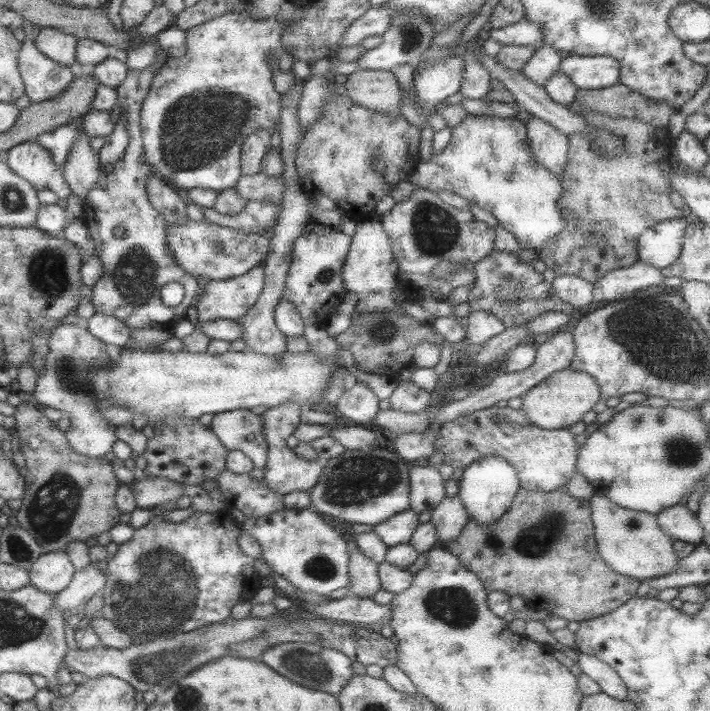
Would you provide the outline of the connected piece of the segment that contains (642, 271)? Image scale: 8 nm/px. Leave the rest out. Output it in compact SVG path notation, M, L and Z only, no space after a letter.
M638 260L632 266L608 271L593 284L593 293L596 300L619 300L636 290L662 285L662 282L659 269Z

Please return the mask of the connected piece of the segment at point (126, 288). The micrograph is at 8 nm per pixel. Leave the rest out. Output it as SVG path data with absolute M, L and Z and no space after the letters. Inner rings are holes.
M154 60L152 64L145 68L145 71L127 70L125 78L120 84L133 84L133 116L129 118L127 124L127 136L130 142L121 154L121 158L115 161L108 168L102 167L99 178L95 186L85 194L85 206L79 219L83 219L83 223L89 229L89 235L95 243L95 254L102 265L101 277L90 288L90 303L93 305L94 312L97 314L107 314L121 320L123 324L129 328L161 328L171 331L171 329L181 320L186 320L186 310L191 306L191 300L195 298L198 290L197 279L189 274L185 274L183 270L174 262L174 256L169 252L169 246L165 242L165 227L167 223L165 219L156 210L153 210L145 192L145 179L152 174L149 165L143 159L143 149L140 137L140 108L145 95L147 94L151 79L155 74ZM115 228L123 228L123 237L116 238L113 234ZM168 282L179 282L183 286L183 300L181 304L169 308L159 300L159 288Z

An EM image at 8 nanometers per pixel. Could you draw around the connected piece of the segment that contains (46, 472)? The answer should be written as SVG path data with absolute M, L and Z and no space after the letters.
M20 402L13 413L16 440L14 447L25 459L24 492L21 507L15 512L17 526L33 536L43 552L65 551L69 542L85 542L89 537L97 537L119 523L119 510L115 507L114 497L120 482L112 472L112 463L101 458L86 458L73 452L67 443L64 432L57 429L40 408L33 402Z

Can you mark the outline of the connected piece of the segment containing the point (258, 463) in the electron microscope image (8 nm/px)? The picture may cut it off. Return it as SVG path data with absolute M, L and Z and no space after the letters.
M233 410L214 414L209 428L219 442L228 450L237 450L245 454L253 468L263 469L266 462L266 442L261 432L261 416L258 410Z

